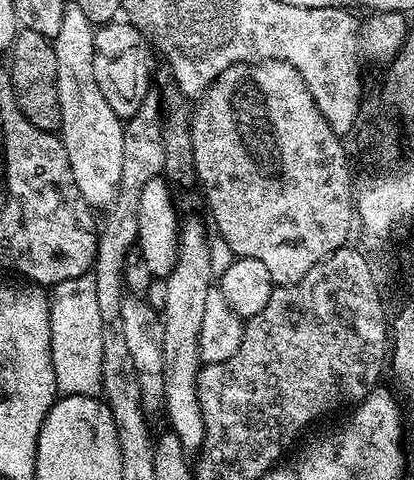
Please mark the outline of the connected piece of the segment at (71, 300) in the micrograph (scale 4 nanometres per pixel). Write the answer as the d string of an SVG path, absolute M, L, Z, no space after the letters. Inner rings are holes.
M92 273L63 280L52 287L49 315L51 316L51 364L55 368L55 384L62 395L102 393L103 339L102 317L99 316L98 293Z

